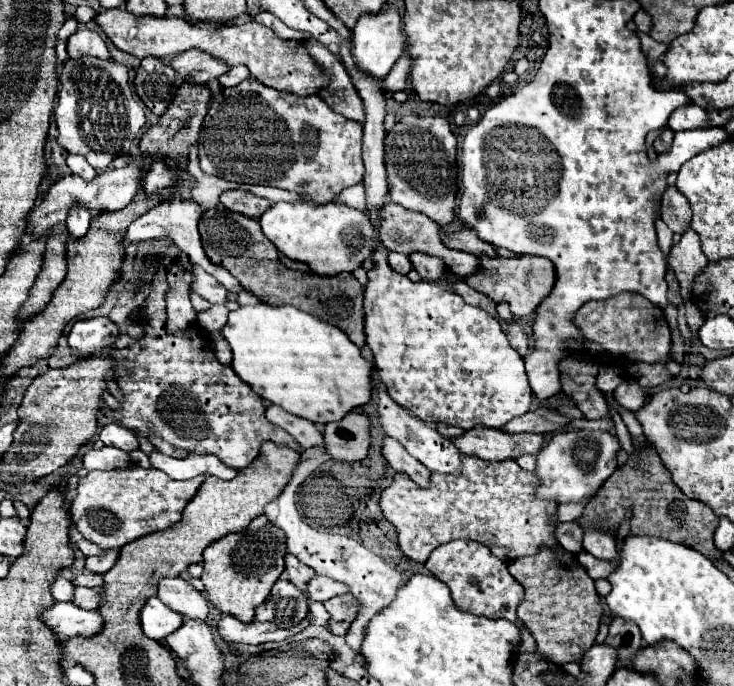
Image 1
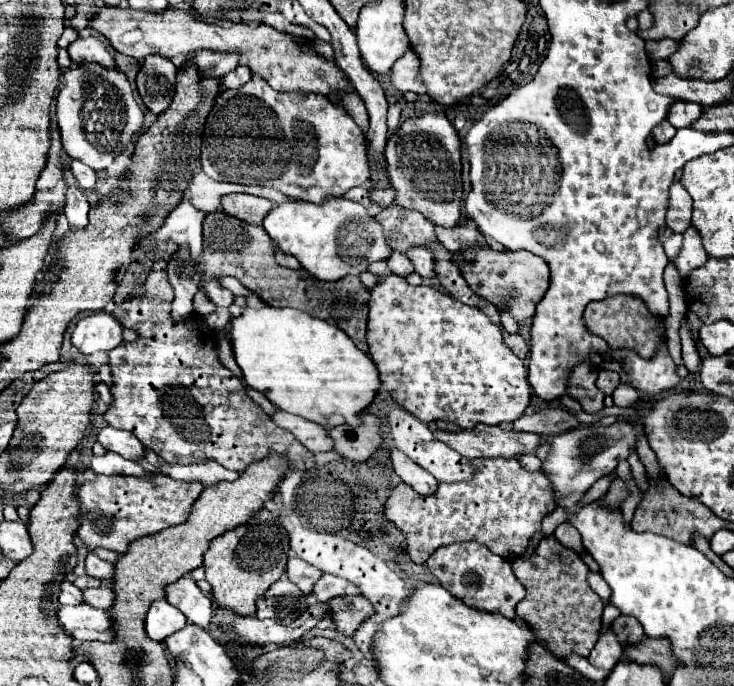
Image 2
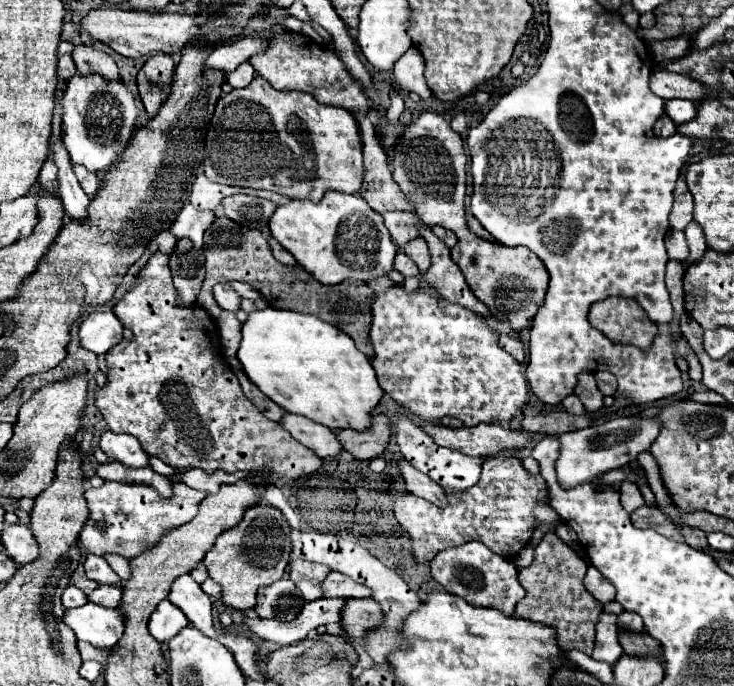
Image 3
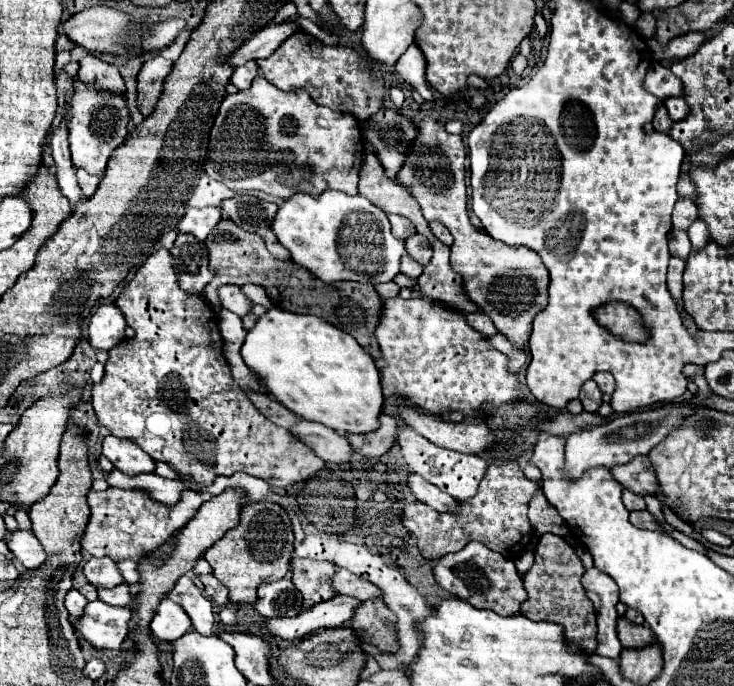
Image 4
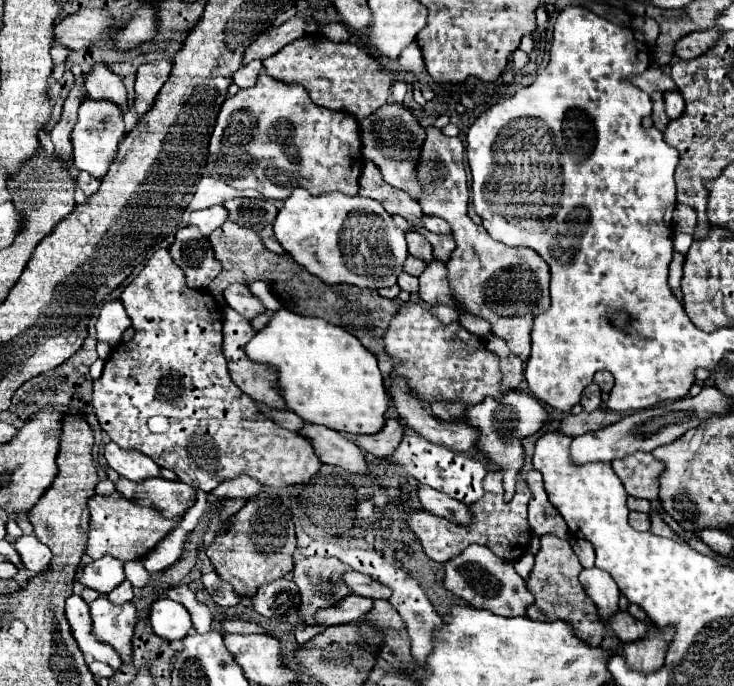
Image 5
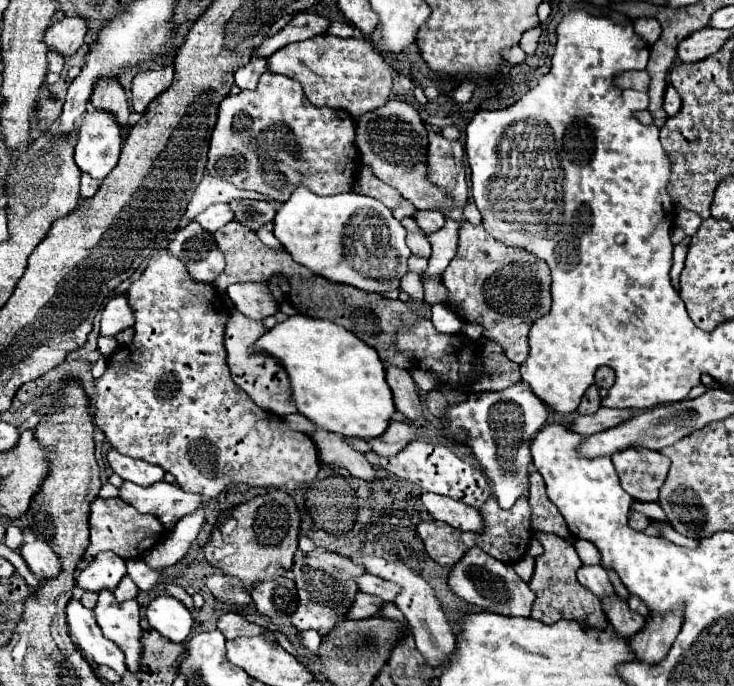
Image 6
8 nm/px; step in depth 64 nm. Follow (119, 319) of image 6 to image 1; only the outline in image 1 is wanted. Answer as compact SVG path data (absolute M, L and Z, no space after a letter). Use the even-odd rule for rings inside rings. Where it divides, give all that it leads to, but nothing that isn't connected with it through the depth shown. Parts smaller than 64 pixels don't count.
M88 318L88 320L78 320L70 334L68 334L68 344L72 350L80 352L82 356L92 356L102 348L114 346L114 340L120 336L118 326L106 318Z

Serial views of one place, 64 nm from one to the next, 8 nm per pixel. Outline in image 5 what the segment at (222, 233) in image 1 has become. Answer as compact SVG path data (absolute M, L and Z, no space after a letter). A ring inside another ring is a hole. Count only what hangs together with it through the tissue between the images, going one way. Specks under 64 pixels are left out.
M230 220L224 222L218 230L214 230L210 234L210 242L216 252L216 258L222 262L222 272L208 286L208 290L214 294L216 300L220 300L222 292L230 284L236 284L236 282L250 284L254 280L264 280L266 284L270 284L274 296L280 300L280 304L286 310L298 312L304 316L324 318L326 322L340 326L340 328L348 330L350 334L354 334L380 360L394 364L394 360L384 350L382 334L386 332L386 326L390 326L390 318L394 318L394 314L398 312L400 304L396 300L386 300L376 290L358 288L352 284L334 284L334 286L324 284L318 276L314 276L306 268L298 266L288 254L278 256L278 254L270 252L262 244L260 236L254 230L240 228L236 222L230 222Z

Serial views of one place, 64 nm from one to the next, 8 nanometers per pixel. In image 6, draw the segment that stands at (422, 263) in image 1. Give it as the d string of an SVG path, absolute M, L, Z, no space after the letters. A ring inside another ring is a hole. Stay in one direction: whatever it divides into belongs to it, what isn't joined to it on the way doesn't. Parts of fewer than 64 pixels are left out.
M408 232L408 236L406 236L406 244L408 244L408 248L412 250L412 254L430 258L430 250L432 250L432 246L430 246L426 234L422 234L422 232Z

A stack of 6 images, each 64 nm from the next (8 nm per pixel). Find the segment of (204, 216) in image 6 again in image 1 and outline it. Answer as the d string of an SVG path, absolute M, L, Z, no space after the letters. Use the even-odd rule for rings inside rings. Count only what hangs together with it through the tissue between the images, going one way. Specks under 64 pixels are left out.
M172 198L170 202L162 202L158 208L152 208L150 212L146 212L144 216L140 216L138 220L134 220L130 224L130 228L126 230L126 240L128 242L140 242L140 240L156 240L156 238L170 238L180 250L184 250L190 260L198 266L202 266L208 274L212 274L228 292L242 292L242 286L238 284L238 280L226 272L220 266L214 266L208 262L204 250L202 250L202 242L200 242L200 234L198 234L198 222L202 218L202 208L192 202L192 200L182 200L182 198Z

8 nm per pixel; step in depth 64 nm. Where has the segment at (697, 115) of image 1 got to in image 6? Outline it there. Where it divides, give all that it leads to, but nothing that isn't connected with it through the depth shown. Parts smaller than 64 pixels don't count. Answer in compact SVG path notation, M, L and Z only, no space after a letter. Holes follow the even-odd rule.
M668 84L666 94L664 94L664 110L666 110L666 114L668 114L668 116L678 114L678 112L680 112L680 106L682 106L682 102L680 102L678 92L674 90L674 86Z

